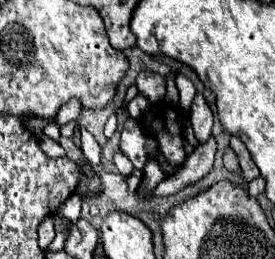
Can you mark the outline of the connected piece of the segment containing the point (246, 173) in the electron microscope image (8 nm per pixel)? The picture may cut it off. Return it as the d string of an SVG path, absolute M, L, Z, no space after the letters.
M231 137L231 147L233 147L233 151L235 151L237 157L239 157L239 167L241 167L243 179L249 183L249 181L253 181L255 177L259 177L259 169L257 169L257 165L251 161L251 155L249 155L247 147L243 145L243 141L241 141L239 137Z

